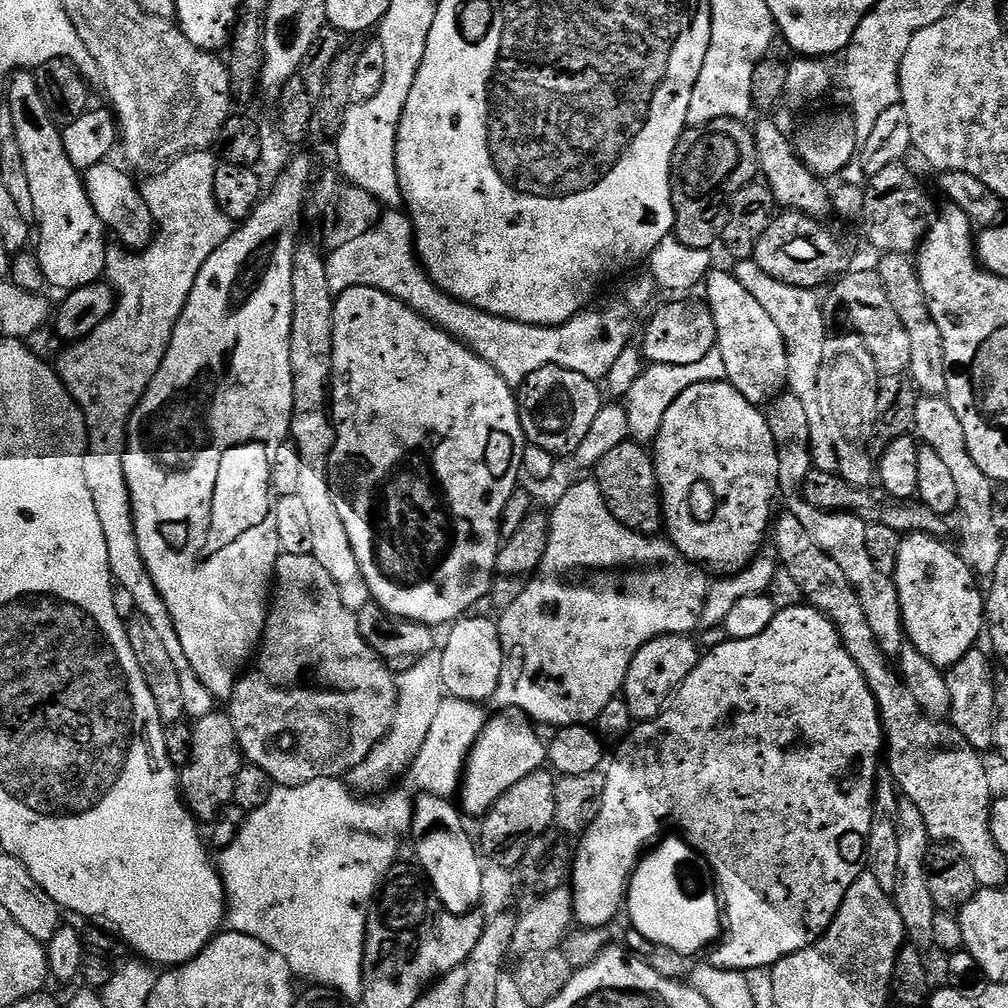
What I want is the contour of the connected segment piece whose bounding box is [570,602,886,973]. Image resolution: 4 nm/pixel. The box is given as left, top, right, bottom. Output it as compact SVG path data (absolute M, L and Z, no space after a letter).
M800 602L797 608L781 607L776 613L776 617L770 622L770 626L766 626L766 630L762 630L762 634L758 634L758 638L746 638L745 640L729 639L728 644L720 644L717 648L712 648L703 653L695 670L688 675L686 682L681 686L680 691L676 693L674 699L665 708L664 713L653 720L646 720L637 723L632 731L624 737L619 745L620 753L616 756L616 761L612 765L609 763L606 768L606 794L602 794L602 806L598 810L598 818L594 818L594 822L589 828L582 833L578 840L578 847L574 852L572 862L572 871L570 873L570 887L572 889L572 901L574 902L575 923L581 929L589 928L608 928L611 920L616 915L621 915L622 909L626 904L628 894L628 881L632 879L632 873L636 871L637 864L640 863L645 855L647 846L651 840L659 841L671 828L681 828L683 835L689 844L694 845L700 853L708 859L711 871L714 873L716 887L722 897L722 916L726 921L726 931L723 933L722 939L707 953L707 963L712 964L718 970L734 970L735 972L746 973L755 968L769 968L778 963L782 958L786 958L790 954L798 954L798 950L806 950L820 941L820 937L824 935L834 922L834 918L838 914L838 910L842 906L842 902L846 898L846 890L850 890L850 886L854 886L854 882L858 882L858 878L866 870L866 861L868 858L868 839L870 838L871 818L873 808L873 796L875 794L875 786L878 777L878 769L882 764L882 753L885 751L884 728L880 724L880 711L874 702L874 694L870 694L870 686L866 686L866 678L862 678L862 670L858 670L858 666L854 662L854 658L850 658L850 654L846 654L846 646L841 642L840 636L836 633L834 625L818 611L817 608L809 606L807 603Z

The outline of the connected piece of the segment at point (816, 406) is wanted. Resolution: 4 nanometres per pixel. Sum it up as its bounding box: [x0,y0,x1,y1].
[734,260,836,472]

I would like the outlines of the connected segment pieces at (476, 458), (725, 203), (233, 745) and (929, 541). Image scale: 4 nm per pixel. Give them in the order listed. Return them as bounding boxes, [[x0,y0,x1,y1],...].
[[328,286,526,626],[672,119,757,249],[178,710,242,821],[894,533,986,670]]

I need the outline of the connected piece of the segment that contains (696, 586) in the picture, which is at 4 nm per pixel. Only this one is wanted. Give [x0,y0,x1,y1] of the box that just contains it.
[490,478,709,726]

